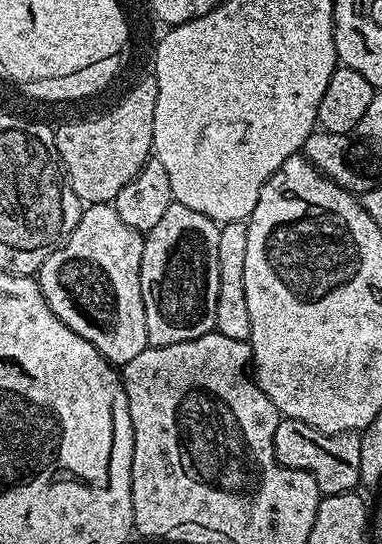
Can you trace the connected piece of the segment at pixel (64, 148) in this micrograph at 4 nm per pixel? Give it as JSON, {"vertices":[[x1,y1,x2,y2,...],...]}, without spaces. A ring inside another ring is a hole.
{"vertices":[[141,83,138,90,128,92,125,97,114,105,108,117,99,117,98,123,81,123,62,127,58,135,59,155,66,155,66,182,76,193,83,204,109,203,113,204,116,193,140,173,146,160,151,158,154,150,154,118,156,117,156,95,154,83]]}

